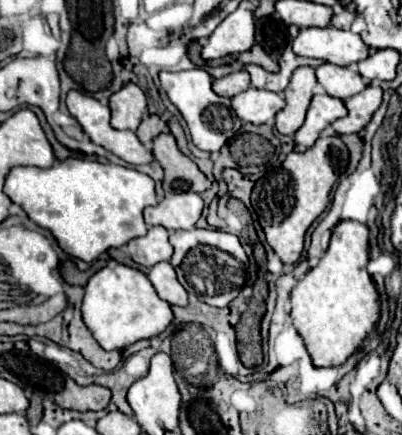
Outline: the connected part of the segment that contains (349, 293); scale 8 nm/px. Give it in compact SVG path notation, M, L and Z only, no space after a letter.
M353 220L337 224L322 257L313 270L302 260L288 273L299 283L291 293L289 318L303 338L315 366L339 366L365 342L379 320L379 294L365 268L369 262L367 226Z

